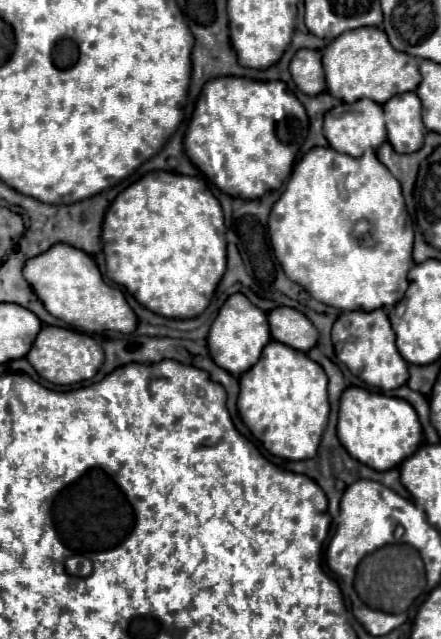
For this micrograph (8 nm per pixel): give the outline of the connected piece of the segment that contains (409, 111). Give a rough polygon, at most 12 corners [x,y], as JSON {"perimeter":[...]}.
{"perimeter":[[417,92],[383,104],[387,140],[399,154],[425,140]]}

